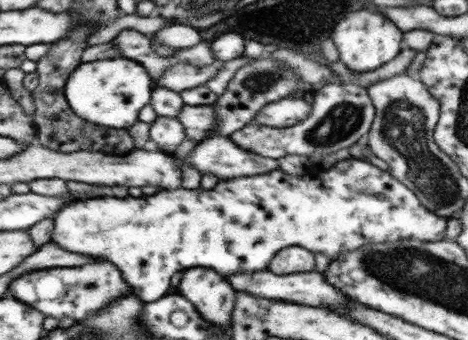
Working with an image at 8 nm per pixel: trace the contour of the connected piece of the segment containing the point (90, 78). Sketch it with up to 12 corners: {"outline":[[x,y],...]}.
{"outline":[[132,59],[84,63],[67,86],[78,116],[129,130],[154,79]]}

